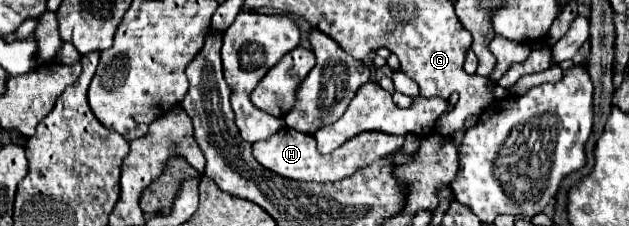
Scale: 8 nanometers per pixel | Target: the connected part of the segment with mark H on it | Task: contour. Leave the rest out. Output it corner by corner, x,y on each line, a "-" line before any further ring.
283,127
279,129
275,135
271,135
267,141
257,141
253,143
253,157
269,171
287,177
287,179
295,179
295,181
317,181
317,183
335,183
341,181
349,175
353,175
357,169
371,165
373,161
395,153
397,149
403,147
403,137
401,135
389,135
389,133
379,133
379,131
363,131
359,135
355,135
351,141
347,141
345,145
341,145
339,149
335,149
329,155
319,153
317,149
317,141
313,135

